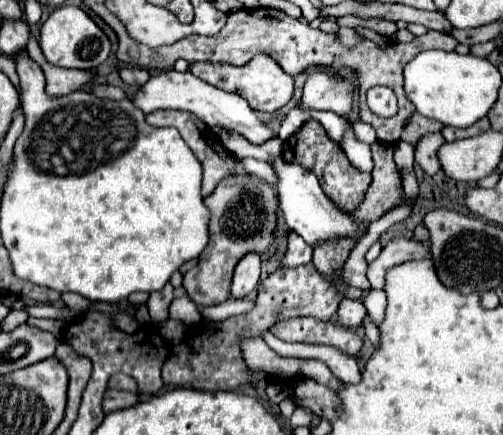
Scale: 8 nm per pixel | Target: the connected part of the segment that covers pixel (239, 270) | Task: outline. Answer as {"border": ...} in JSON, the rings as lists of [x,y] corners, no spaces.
{"border":[[[250,252],[240,258],[240,262],[234,268],[234,278],[232,278],[232,298],[242,298],[250,294],[260,278],[260,254]]]}

